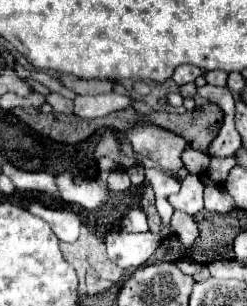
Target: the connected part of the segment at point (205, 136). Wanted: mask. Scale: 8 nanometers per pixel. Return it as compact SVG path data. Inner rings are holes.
M207 103L203 107L197 107L193 111L187 111L183 115L175 113L151 113L145 115L145 121L157 123L161 127L167 127L167 131L173 131L177 135L183 135L189 143L189 147L205 151L209 143L217 137L221 125L223 125L223 111L217 103Z

